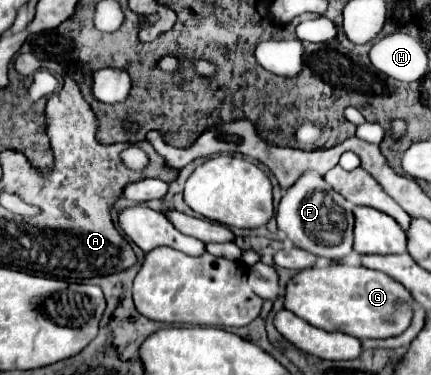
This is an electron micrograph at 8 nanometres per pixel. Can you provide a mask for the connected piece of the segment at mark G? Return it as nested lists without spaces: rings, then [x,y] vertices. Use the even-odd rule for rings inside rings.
[[[332,264],[326,268],[306,268],[290,278],[286,284],[284,308],[322,330],[338,330],[356,338],[390,338],[402,334],[408,328],[414,310],[414,298],[402,284],[382,272],[368,270],[364,266],[354,268],[346,264]]]

